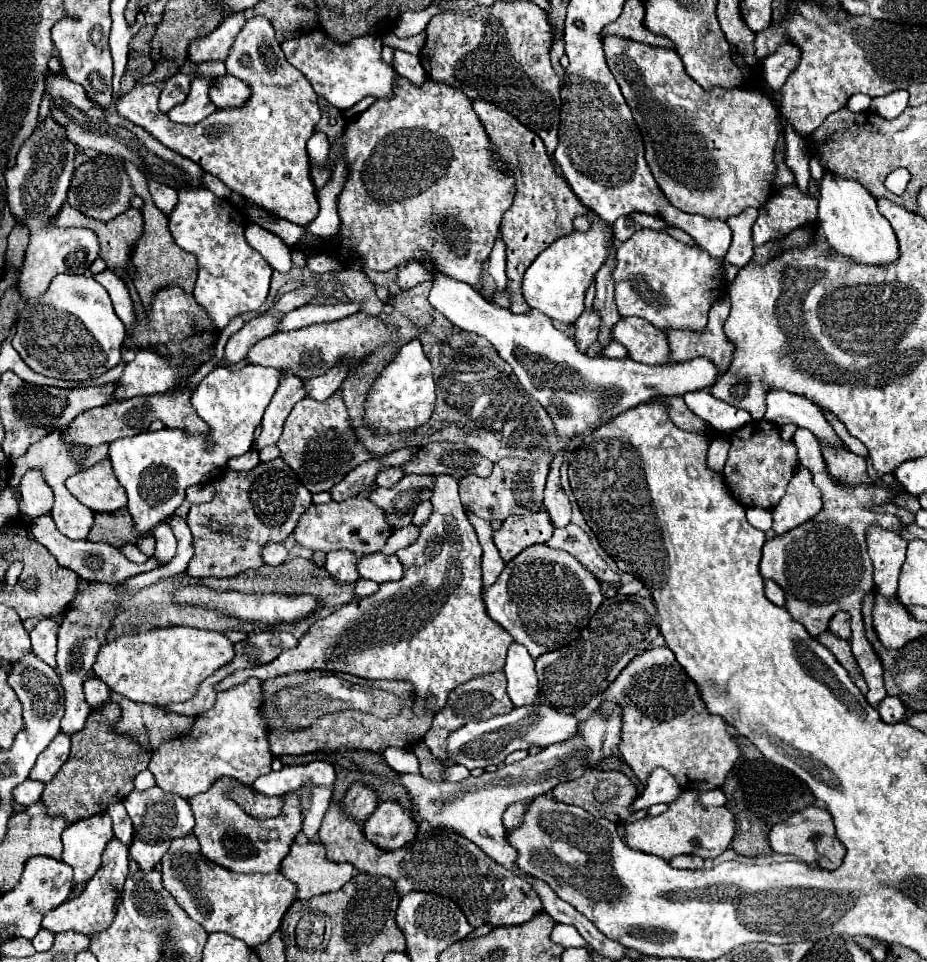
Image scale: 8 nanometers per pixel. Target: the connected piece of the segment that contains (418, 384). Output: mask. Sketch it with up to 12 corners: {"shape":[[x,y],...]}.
{"shape":[[420,341],[396,353],[364,401],[378,435],[428,423],[436,405]]}

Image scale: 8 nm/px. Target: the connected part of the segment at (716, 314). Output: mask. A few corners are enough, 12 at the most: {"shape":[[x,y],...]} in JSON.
{"shape":[[730,301],[710,309],[702,333],[666,331],[672,359],[708,357],[722,375],[732,343],[722,331]]}

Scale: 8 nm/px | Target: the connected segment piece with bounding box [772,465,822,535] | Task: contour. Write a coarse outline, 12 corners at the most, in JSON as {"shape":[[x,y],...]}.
{"shape":[[798,465],[772,509],[782,535],[822,509],[812,473]]}

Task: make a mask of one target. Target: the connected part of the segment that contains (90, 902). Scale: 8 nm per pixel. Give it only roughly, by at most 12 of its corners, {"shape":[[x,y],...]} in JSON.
{"shape":[[114,837],[78,899],[48,911],[50,933],[108,929],[128,875]]}

